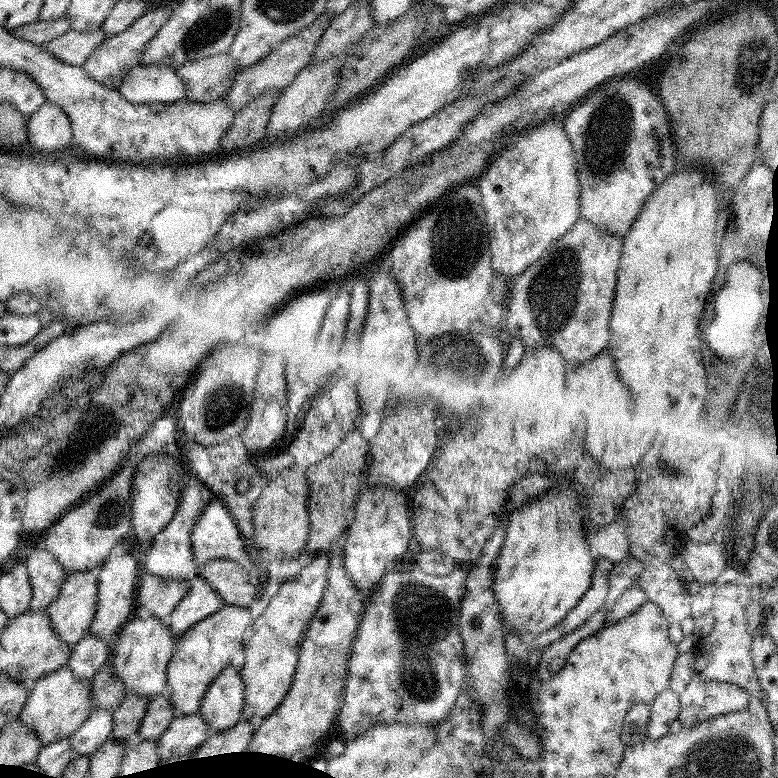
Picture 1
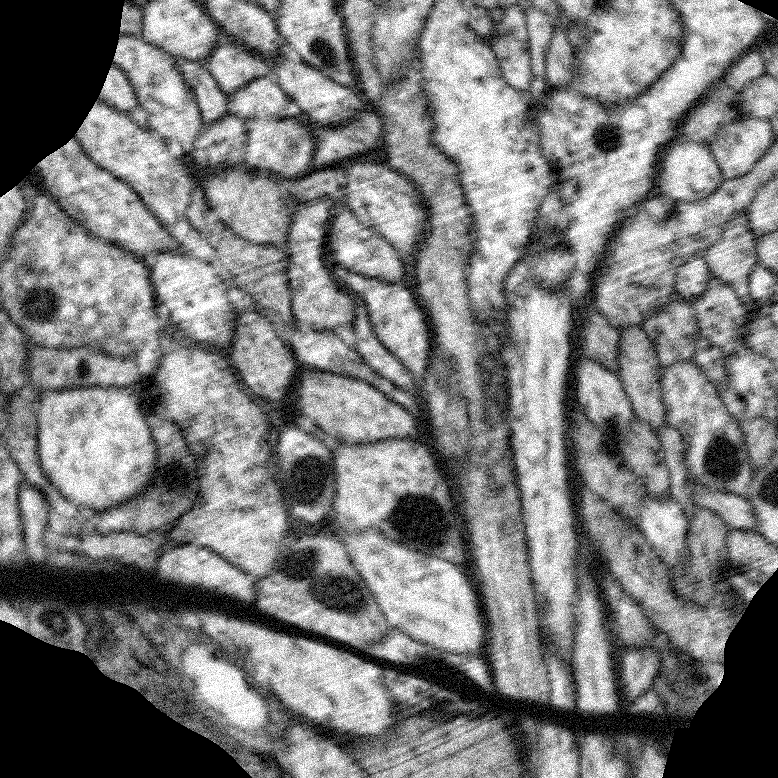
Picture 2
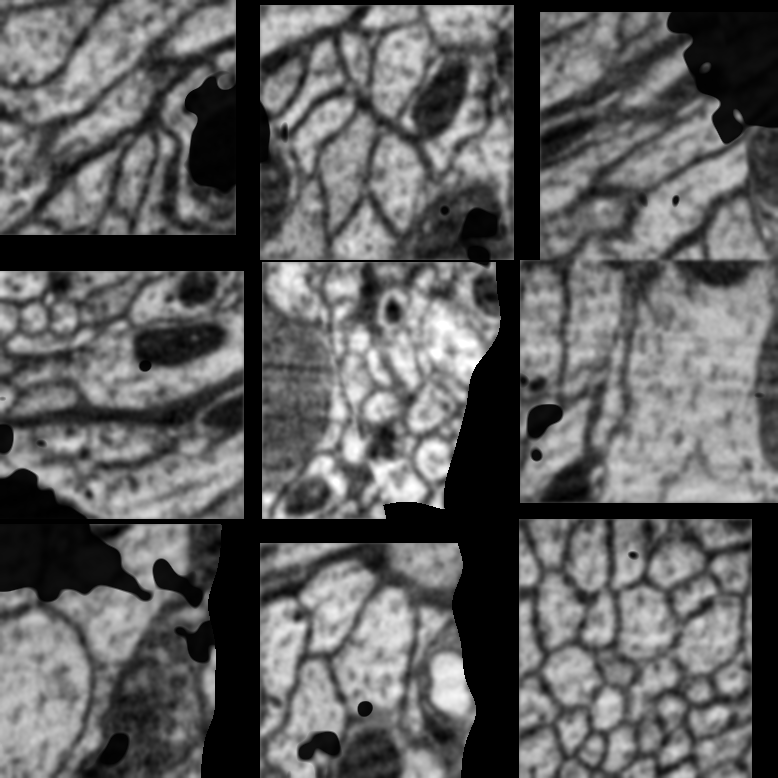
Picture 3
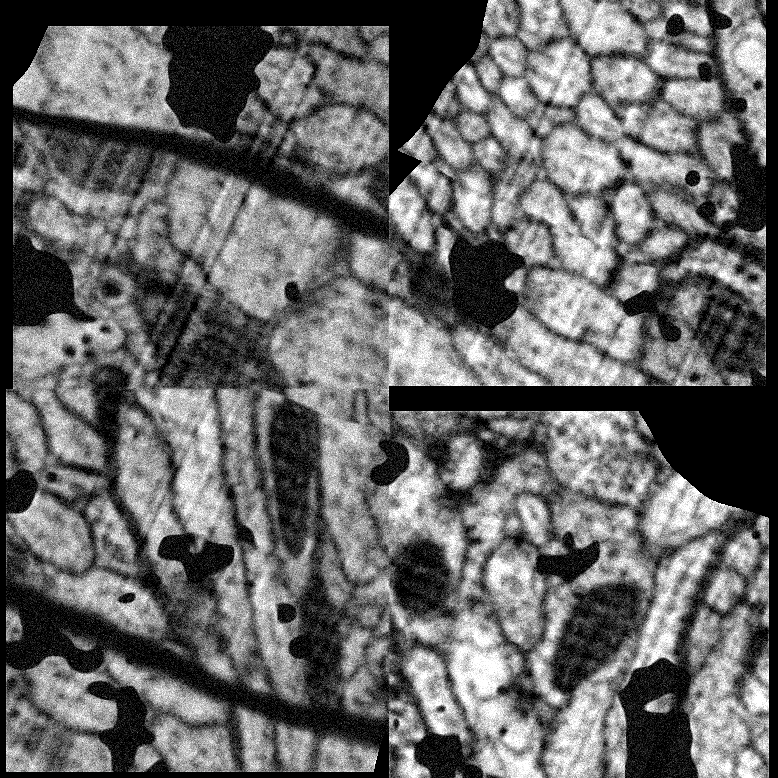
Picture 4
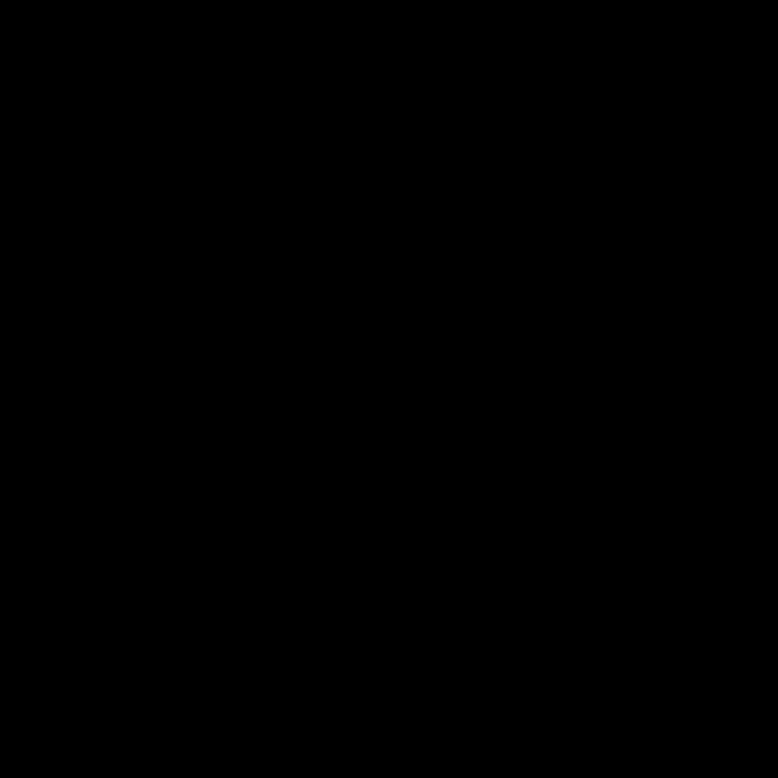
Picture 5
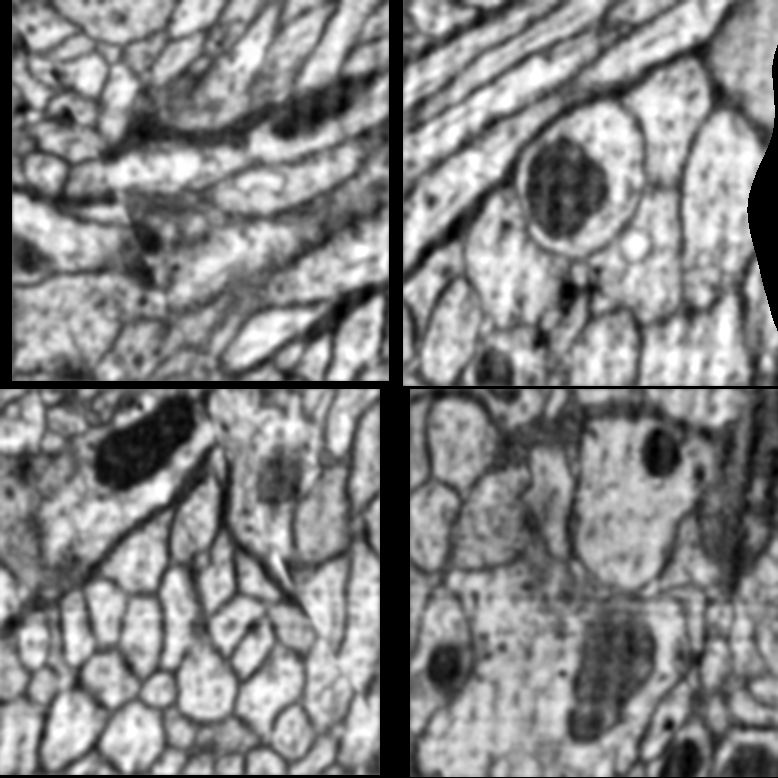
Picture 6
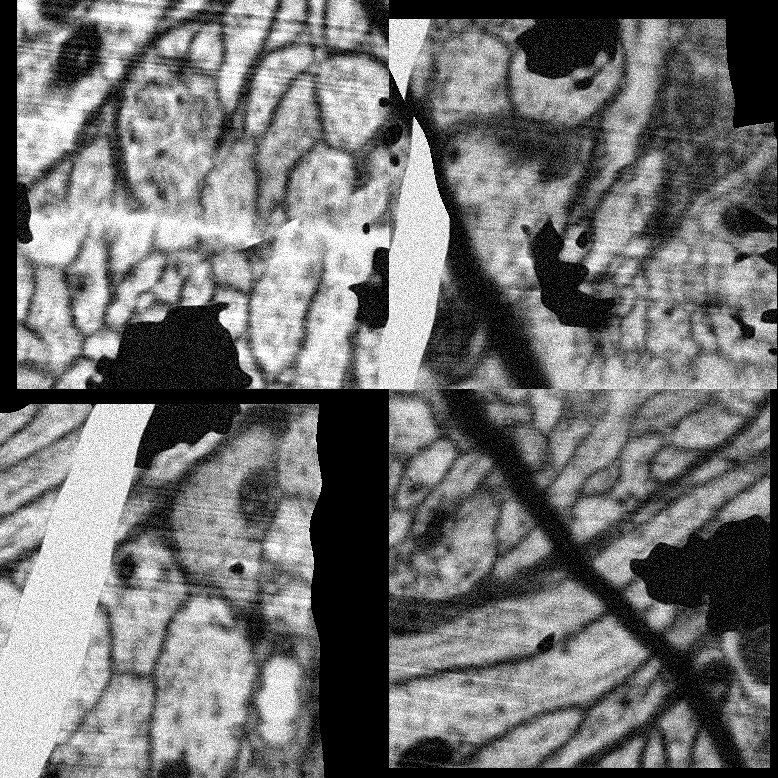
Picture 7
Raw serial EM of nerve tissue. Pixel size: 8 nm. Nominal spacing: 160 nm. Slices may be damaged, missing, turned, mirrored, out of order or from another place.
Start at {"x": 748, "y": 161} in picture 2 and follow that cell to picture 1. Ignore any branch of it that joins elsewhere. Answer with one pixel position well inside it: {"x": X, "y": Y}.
{"x": 0, "y": 85}

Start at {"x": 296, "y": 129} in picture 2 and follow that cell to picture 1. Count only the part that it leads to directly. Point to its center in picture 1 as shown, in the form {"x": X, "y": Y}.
{"x": 216, "y": 536}

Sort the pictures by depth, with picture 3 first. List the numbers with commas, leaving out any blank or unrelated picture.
3, 4, 6, 7, 1, 2

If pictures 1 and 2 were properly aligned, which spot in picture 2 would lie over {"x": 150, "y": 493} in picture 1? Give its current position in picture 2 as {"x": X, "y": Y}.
{"x": 334, "y": 119}

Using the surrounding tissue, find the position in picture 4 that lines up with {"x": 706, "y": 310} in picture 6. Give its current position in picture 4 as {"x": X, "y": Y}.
{"x": 383, "y": 351}

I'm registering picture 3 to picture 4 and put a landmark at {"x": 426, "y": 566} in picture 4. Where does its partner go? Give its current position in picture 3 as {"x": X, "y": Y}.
{"x": 30, "y": 141}

